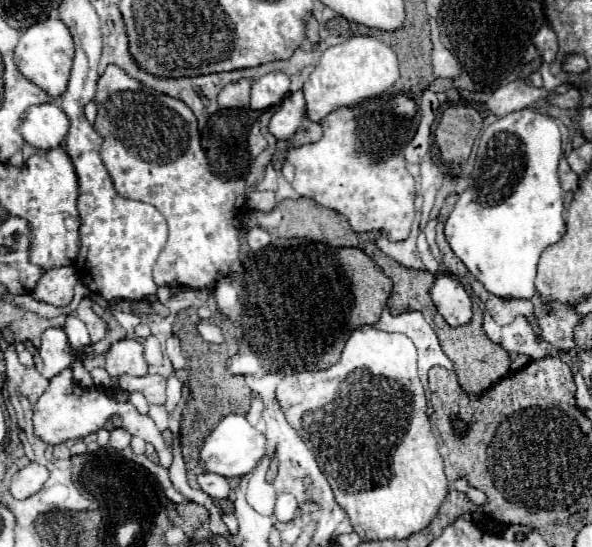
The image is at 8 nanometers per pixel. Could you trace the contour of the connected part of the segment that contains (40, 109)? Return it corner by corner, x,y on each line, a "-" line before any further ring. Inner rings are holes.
57,103
33,105
23,115
19,131
23,139
37,149
53,149
63,145
69,129
69,117

